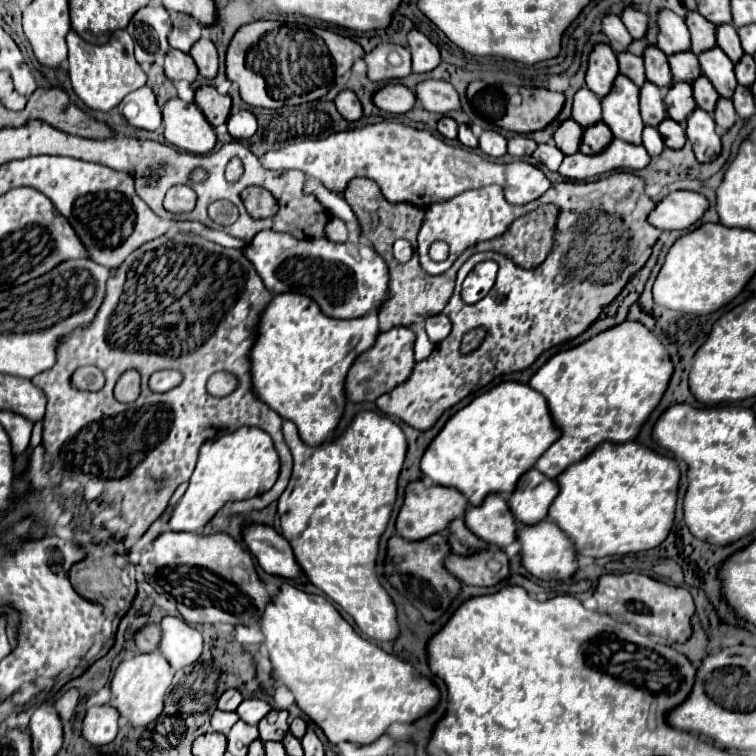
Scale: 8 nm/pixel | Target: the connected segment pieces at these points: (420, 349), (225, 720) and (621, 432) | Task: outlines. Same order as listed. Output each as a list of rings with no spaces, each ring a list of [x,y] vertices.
[[[411,324],[409,328],[416,334],[416,341],[414,344],[415,361],[421,361],[432,353],[435,345],[429,341],[423,327],[420,327],[417,324]]]
[[[215,711],[211,717],[211,731],[229,733],[229,729],[239,721],[237,713],[227,713],[227,711]]]
[[[623,321],[587,343],[553,355],[531,377],[529,385],[547,399],[553,421],[561,429],[561,437],[539,457],[535,469],[555,479],[605,441],[633,441],[659,405],[671,373],[673,363],[665,347],[637,321]]]

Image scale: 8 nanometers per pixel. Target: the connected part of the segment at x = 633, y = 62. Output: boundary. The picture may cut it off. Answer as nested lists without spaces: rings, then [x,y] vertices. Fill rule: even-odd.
[[[625,51],[625,53],[619,53],[619,71],[629,77],[637,87],[641,87],[645,83],[645,69],[643,69],[643,59]]]

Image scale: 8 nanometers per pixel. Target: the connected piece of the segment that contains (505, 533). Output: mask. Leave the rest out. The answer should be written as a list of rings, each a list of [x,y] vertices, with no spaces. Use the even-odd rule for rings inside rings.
[[[489,495],[481,507],[465,513],[465,525],[485,543],[505,549],[517,539],[517,523],[501,495]]]

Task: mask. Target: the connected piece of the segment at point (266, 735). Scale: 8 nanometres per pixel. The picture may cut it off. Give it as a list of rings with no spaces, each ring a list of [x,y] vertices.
[[[273,709],[271,715],[265,715],[265,719],[261,719],[259,723],[259,733],[261,733],[261,741],[281,741],[289,731],[289,723],[287,723],[287,711],[277,711]]]

